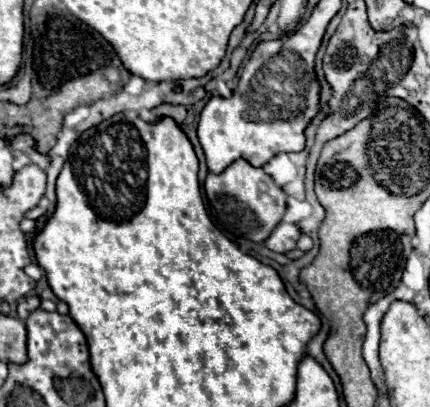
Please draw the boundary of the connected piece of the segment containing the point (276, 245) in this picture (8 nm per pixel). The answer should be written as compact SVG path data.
M280 223L272 235L264 241L264 245L270 249L270 251L276 251L276 253L288 253L292 249L296 249L296 241L300 239L300 229L298 225L290 225L290 223Z

